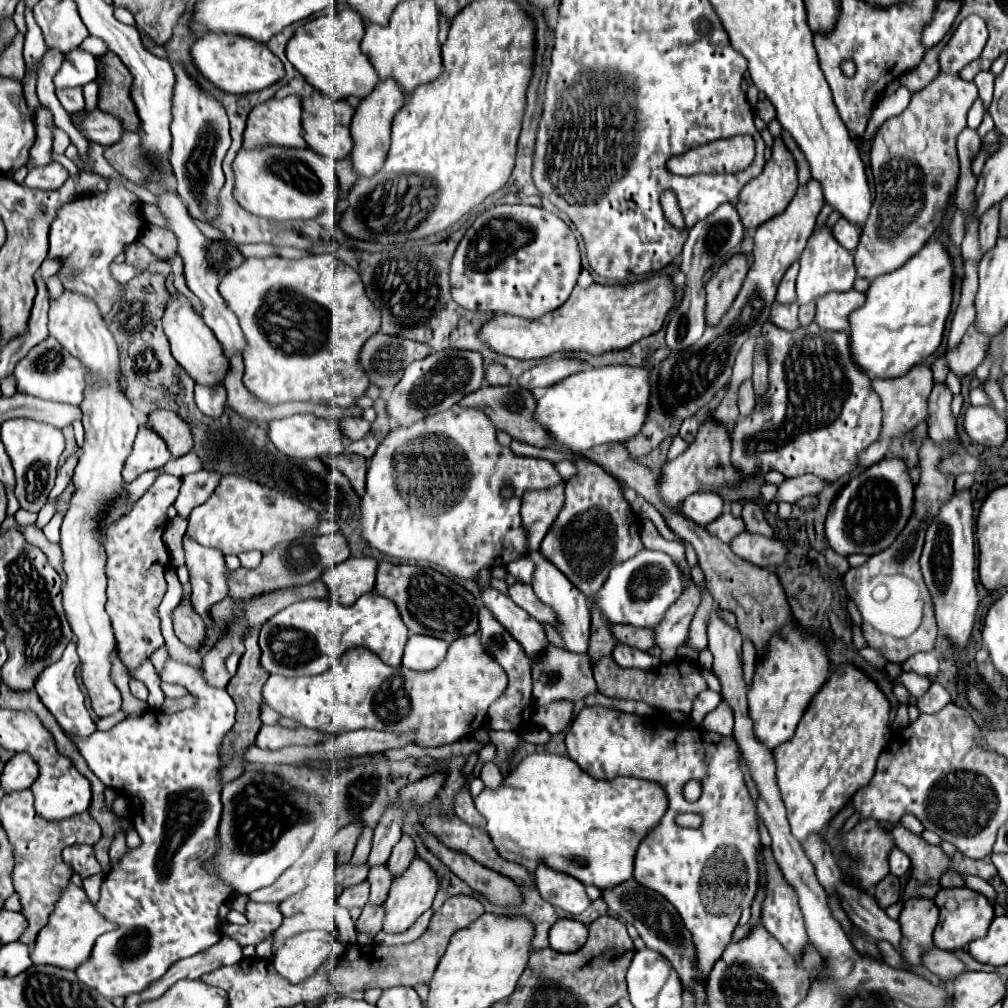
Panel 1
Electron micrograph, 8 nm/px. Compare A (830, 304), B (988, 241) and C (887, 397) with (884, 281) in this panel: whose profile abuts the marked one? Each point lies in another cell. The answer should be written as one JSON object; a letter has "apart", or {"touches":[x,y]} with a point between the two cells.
{"A":{"touches":[855,309]},"B":"apart","C":{"touches":[899,376]}}

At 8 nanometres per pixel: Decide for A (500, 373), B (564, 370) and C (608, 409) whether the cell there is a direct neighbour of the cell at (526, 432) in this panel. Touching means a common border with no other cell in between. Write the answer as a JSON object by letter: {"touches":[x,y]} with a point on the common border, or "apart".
{"A":{"touches":[497,385]},"B":{"touches":[522,387]},"C":{"touches":[541,425]}}

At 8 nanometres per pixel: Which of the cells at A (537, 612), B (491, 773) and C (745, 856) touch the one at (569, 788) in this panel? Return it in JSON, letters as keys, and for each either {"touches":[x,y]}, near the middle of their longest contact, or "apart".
{"A":"apart","B":{"touches":[497,786]},"C":{"touches":[633,777]}}

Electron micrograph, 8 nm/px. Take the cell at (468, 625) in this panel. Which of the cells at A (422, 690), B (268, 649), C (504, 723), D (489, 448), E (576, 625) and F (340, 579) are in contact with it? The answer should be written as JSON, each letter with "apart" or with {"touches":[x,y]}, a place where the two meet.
{"A":{"touches":[463,636]},"B":{"touches":[395,607]},"C":{"touches":[478,620]},"D":{"touches":[430,567]},"E":"apart","F":{"touches":[375,575]}}

